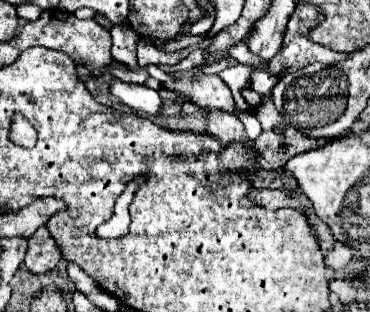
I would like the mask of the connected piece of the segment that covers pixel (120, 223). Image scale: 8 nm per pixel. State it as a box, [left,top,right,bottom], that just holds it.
[96,182,138,238]

